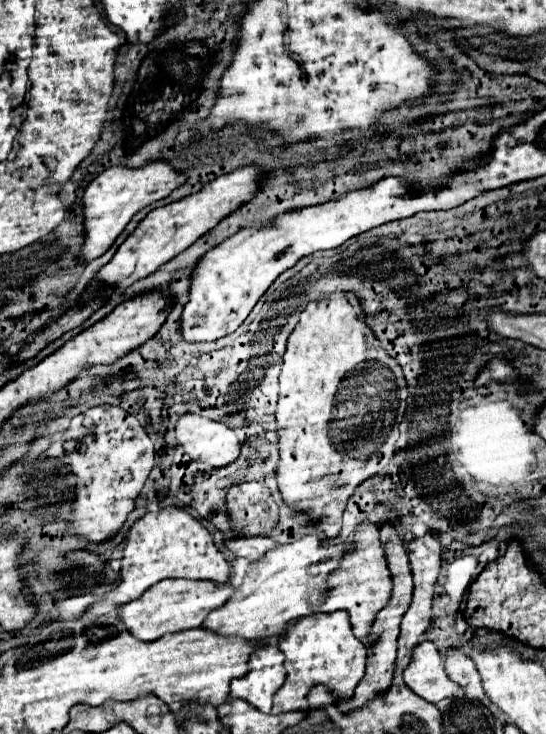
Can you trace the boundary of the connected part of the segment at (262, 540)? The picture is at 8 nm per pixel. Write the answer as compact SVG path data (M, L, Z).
M236 537L236 539L224 539L224 545L236 557L246 557L248 561L256 561L274 547L274 541L270 537Z

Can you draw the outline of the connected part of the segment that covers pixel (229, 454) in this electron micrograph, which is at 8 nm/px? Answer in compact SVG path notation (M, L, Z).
M184 415L176 425L176 439L192 459L226 467L240 457L240 441L228 425L200 415Z

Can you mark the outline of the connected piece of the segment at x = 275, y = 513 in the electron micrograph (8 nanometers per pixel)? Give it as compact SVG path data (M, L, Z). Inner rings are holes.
M244 482L228 491L227 513L235 526L244 527L246 536L269 535L279 520L279 508L261 482Z

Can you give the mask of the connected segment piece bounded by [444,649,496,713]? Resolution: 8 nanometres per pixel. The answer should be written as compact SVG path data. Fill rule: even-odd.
M450 649L446 653L446 675L458 683L460 687L464 687L466 691L466 697L470 699L478 699L482 705L486 705L492 713L496 713L496 707L490 703L490 699L486 699L486 693L484 693L484 687L482 687L482 679L472 663L470 657L462 655L460 649Z

